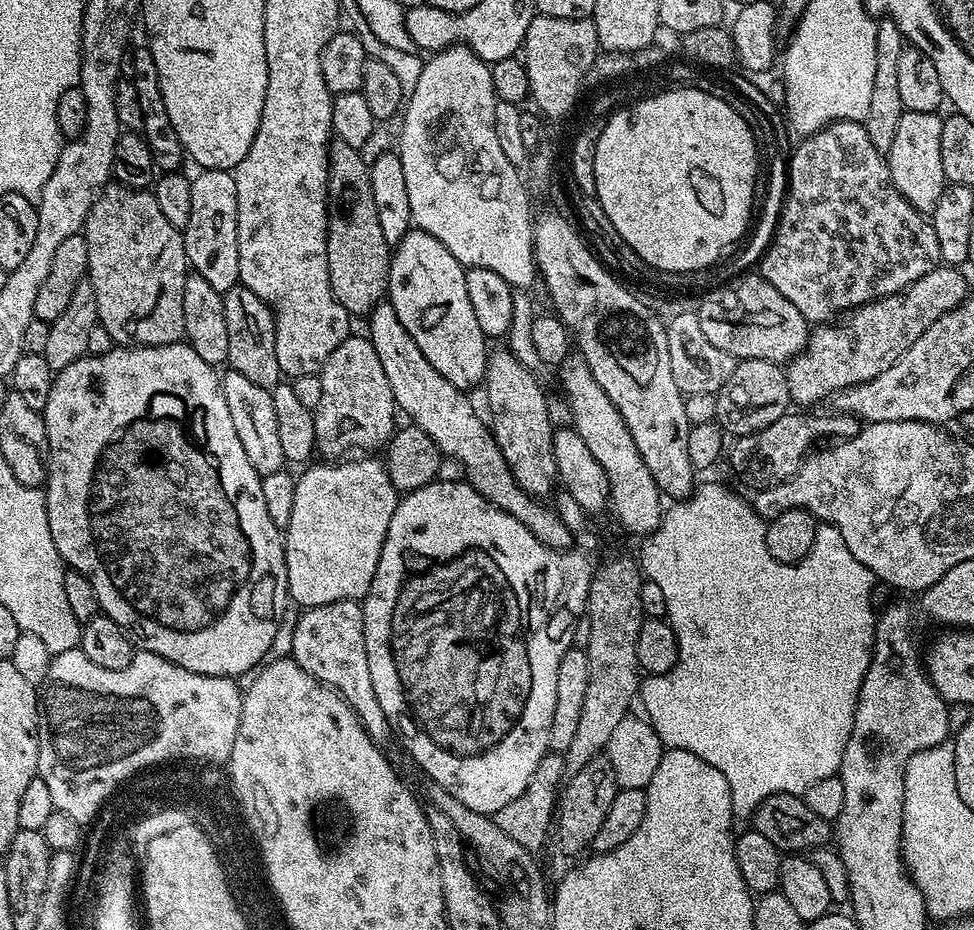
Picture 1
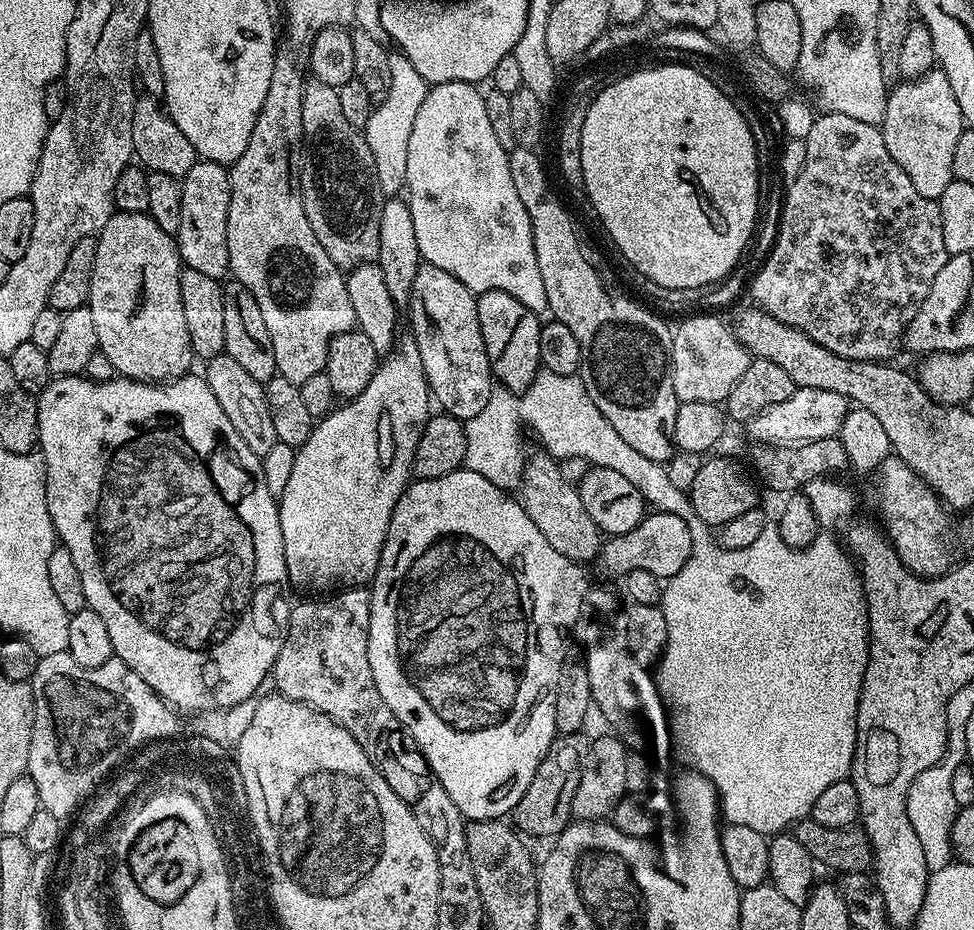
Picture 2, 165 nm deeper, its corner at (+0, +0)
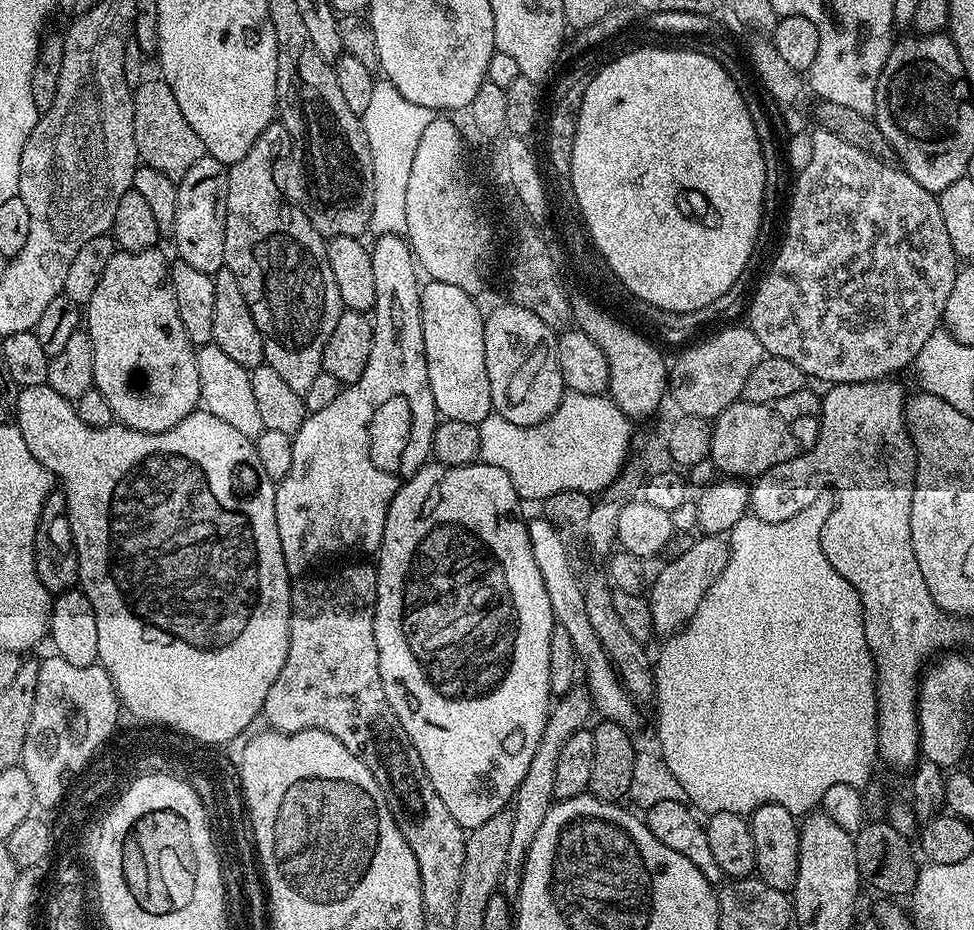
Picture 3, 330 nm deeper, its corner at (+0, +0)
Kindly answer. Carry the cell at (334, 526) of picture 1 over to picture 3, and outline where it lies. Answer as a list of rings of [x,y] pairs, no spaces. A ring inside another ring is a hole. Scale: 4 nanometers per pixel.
[[[386,234],[376,236],[373,241],[370,263],[374,269],[376,307],[370,313],[374,334],[374,342],[370,342],[370,362],[366,362],[366,370],[362,370],[358,382],[341,387],[338,398],[334,398],[330,406],[305,418],[302,430],[292,438],[294,459],[290,462],[290,474],[276,484],[278,538],[292,574],[307,573],[311,564],[351,548],[375,553],[384,537],[386,514],[394,494],[405,480],[429,463],[432,454],[438,413],[430,390],[422,338],[422,276],[412,255],[412,246],[403,235]]]

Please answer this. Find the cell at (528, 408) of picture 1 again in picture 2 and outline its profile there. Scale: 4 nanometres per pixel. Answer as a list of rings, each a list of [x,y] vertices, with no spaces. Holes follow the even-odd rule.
[[[543,450],[537,453],[537,456],[529,455],[524,462],[524,473],[518,489],[521,506],[526,510],[526,514],[530,514],[530,522],[538,526],[542,538],[546,538],[546,542],[550,542],[550,546],[558,550],[558,554],[577,562],[595,561],[600,555],[602,533],[598,526],[594,526],[590,514],[586,514],[579,487],[564,477],[564,472],[560,469],[563,467],[556,457],[549,456]]]

